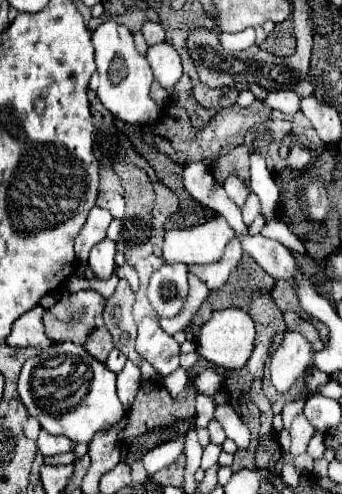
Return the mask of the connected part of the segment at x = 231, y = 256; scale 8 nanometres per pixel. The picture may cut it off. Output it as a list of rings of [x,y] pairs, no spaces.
[[[233,238],[225,246],[225,254],[223,254],[223,258],[219,262],[189,266],[189,272],[193,276],[197,276],[209,290],[217,290],[217,288],[221,288],[225,284],[229,274],[237,268],[239,260],[241,260],[241,242],[237,238]]]

